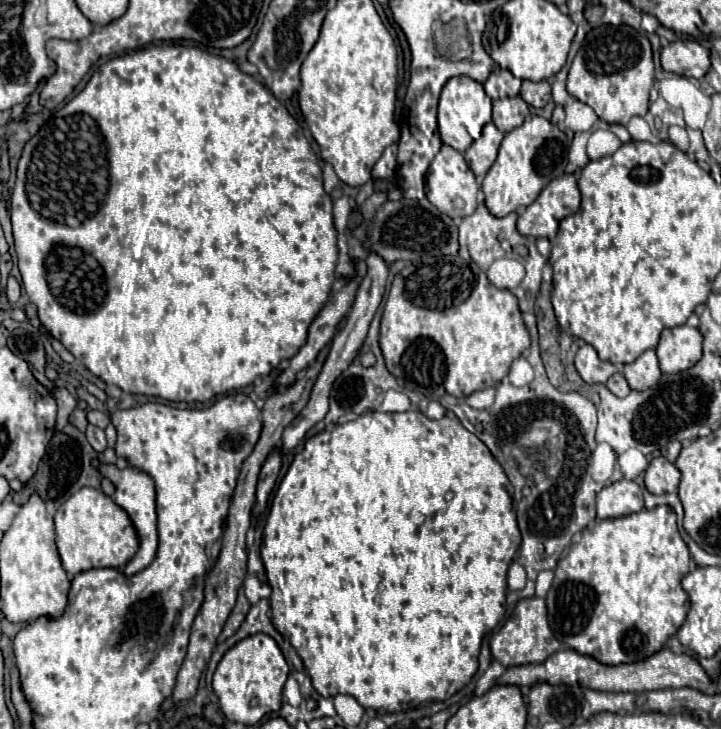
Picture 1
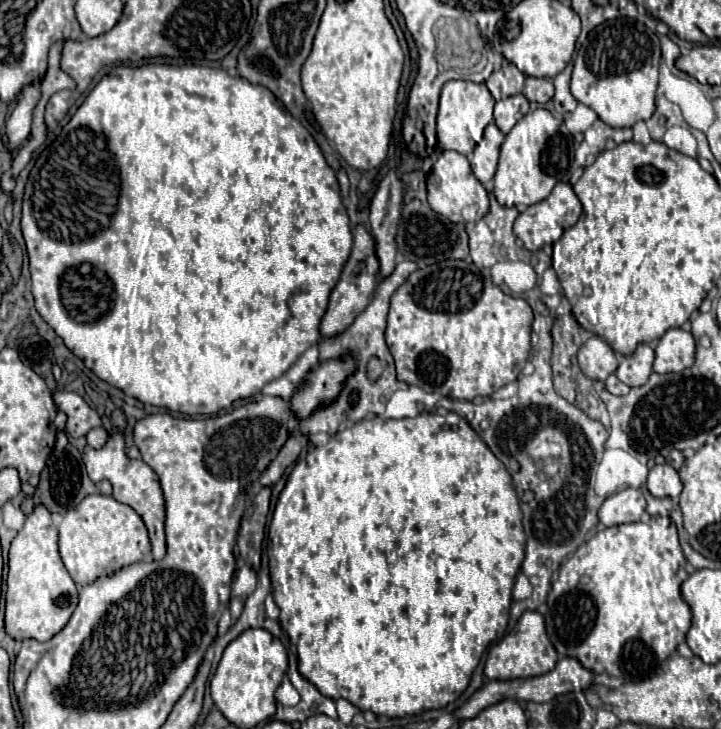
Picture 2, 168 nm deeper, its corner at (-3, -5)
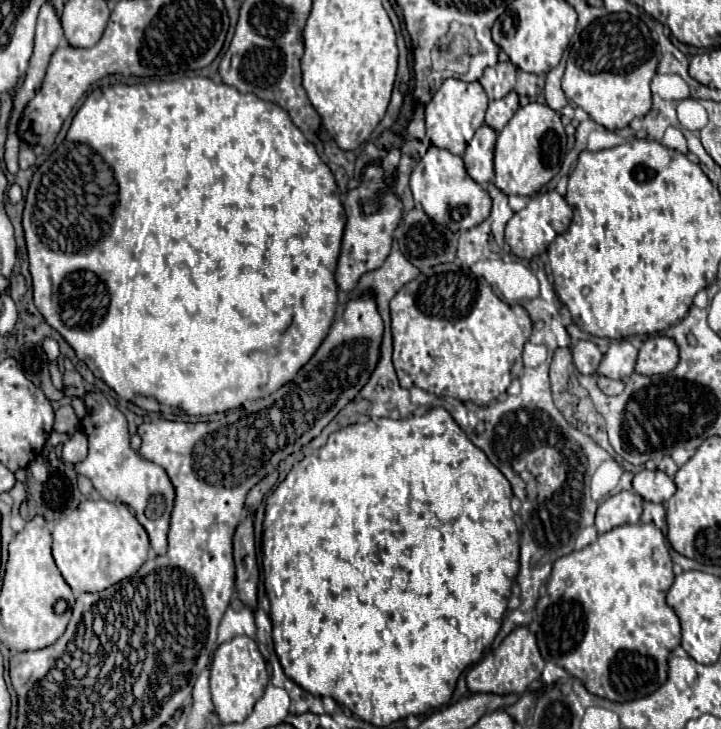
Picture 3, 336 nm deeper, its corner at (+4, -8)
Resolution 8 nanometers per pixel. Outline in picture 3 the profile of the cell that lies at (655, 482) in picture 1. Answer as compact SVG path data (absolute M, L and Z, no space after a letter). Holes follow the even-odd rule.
M643 469L633 477L633 491L651 503L665 503L675 493L675 483L663 471Z

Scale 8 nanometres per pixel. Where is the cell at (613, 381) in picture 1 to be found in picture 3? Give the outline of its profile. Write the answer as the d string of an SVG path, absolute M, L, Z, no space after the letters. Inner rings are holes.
M599 377L599 389L605 393L605 395L619 395L623 391L623 381L615 381L615 379L609 379L609 377Z

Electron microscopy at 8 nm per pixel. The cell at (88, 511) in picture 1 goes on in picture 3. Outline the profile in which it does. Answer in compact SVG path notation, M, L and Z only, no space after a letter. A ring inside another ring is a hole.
M85 501L59 519L53 529L53 557L73 593L103 591L131 577L147 561L147 553L147 531L123 503Z

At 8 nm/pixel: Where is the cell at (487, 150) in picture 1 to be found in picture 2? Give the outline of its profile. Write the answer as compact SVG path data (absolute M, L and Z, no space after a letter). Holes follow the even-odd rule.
M488 124L488 128L484 130L484 138L482 142L474 148L474 152L468 156L470 166L474 176L486 184L494 178L496 174L496 166L498 166L498 154L500 154L500 146L504 142L504 134L498 130L496 124Z

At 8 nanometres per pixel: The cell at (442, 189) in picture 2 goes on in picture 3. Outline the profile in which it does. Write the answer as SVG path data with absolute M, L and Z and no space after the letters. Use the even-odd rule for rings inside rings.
M431 145L423 159L418 162L410 176L410 190L414 201L421 203L423 211L443 227L449 227L455 233L455 225L459 229L471 229L485 221L491 211L489 193L475 183L459 155L453 155L445 149Z

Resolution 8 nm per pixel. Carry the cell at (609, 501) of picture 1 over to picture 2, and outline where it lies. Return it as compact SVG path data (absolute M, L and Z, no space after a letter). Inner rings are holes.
M626 488L622 492L616 492L608 496L600 510L598 518L602 526L618 526L618 524L630 524L640 522L646 508L646 500L638 488Z

